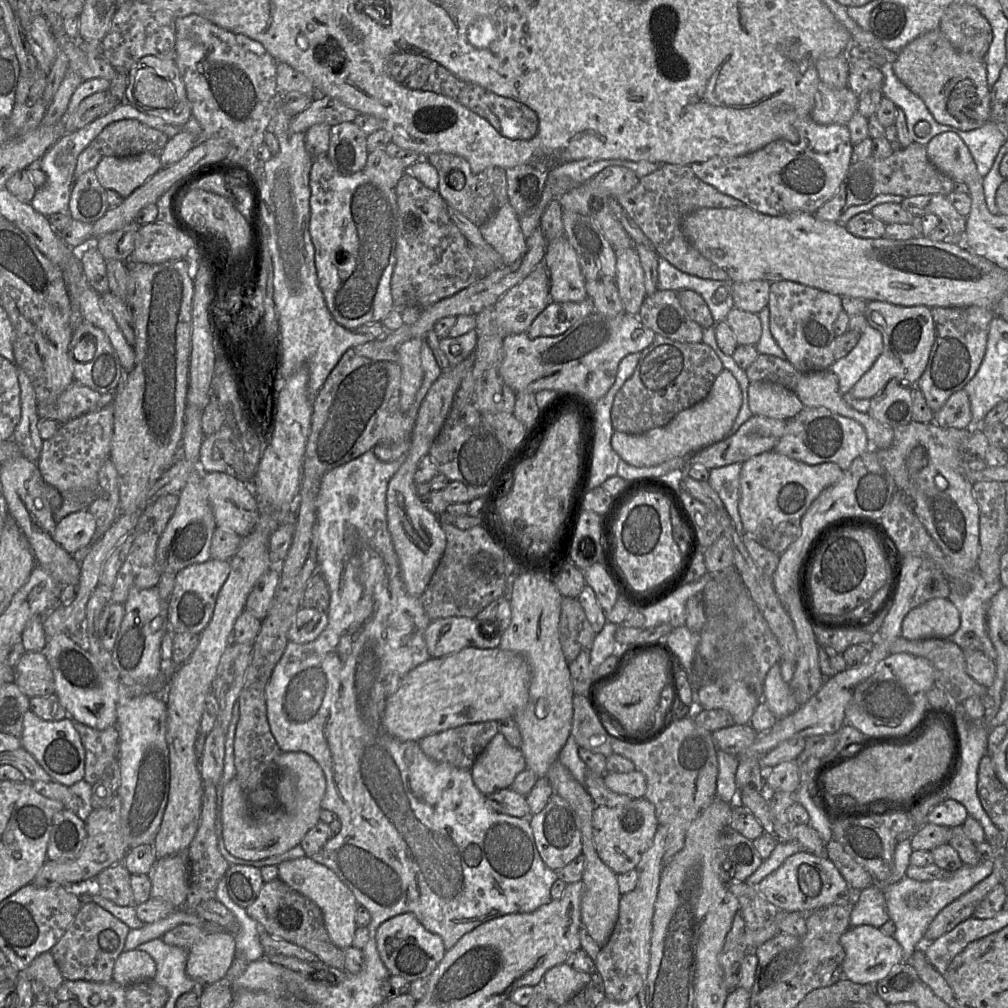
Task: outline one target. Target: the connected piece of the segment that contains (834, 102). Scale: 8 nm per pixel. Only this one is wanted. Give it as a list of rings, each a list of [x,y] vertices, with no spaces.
[[[819,82],[815,94],[812,119],[821,125],[846,125],[858,111],[858,96],[850,87],[836,89]]]

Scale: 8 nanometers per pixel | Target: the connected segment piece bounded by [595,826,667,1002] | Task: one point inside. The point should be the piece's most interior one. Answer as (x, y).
(623, 962)

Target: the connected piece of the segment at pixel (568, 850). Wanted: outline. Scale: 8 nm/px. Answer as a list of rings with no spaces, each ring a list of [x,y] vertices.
[[[554,793],[539,813],[530,816],[529,823],[537,850],[545,865],[551,870],[555,871],[565,867],[582,854],[579,819],[571,806],[558,794]]]

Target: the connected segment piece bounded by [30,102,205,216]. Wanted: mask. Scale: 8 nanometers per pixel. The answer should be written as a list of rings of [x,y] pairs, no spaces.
[[[123,102],[114,107],[107,114],[96,118],[83,128],[75,130],[73,132],[66,133],[63,136],[61,136],[37,162],[36,165],[47,176],[46,183],[43,186],[37,188],[33,199],[30,201],[30,204],[37,212],[45,216],[50,216],[57,212],[68,212],[71,189],[74,183],[74,170],[77,164],[77,158],[79,154],[91,144],[92,140],[107,125],[109,125],[112,122],[123,119],[137,120],[142,124],[145,124],[151,128],[163,132],[168,138],[175,136],[183,128],[184,130],[186,130],[195,137],[196,143],[205,140],[203,138],[203,130],[199,122],[193,115],[190,117],[190,119],[183,127],[179,127],[173,124],[166,123],[164,120],[156,116],[150,116],[143,112],[140,112],[132,105]]]

